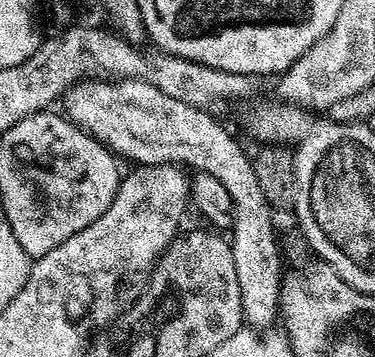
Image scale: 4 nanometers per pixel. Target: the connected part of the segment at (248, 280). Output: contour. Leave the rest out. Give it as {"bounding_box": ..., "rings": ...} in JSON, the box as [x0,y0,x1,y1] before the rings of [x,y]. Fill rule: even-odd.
{"bounding_box":[63,79,281,329],"rings":[[[118,79],[116,81],[82,81],[66,91],[63,96],[64,114],[74,125],[86,131],[108,147],[114,155],[122,160],[130,159],[130,164],[144,165],[149,159],[162,159],[165,163],[180,165],[194,172],[211,173],[231,193],[233,202],[233,225],[231,228],[231,246],[235,257],[235,277],[239,277],[239,293],[241,294],[241,314],[250,328],[262,329],[276,324],[281,306],[281,247],[277,244],[277,235],[273,232],[273,216],[275,211],[264,197],[262,187],[255,177],[250,152],[245,152],[240,143],[214,116],[207,111],[187,105],[183,101],[175,101],[175,97],[167,97],[163,89],[155,89],[155,85],[146,83],[144,79]]]}

